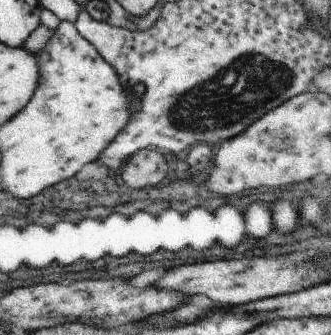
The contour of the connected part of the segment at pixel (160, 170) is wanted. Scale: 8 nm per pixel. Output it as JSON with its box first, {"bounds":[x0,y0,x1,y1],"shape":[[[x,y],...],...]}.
{"bounds":[122,148,170,188],"shape":[[[156,148],[139,150],[122,167],[124,180],[132,188],[158,186],[170,172],[164,154],[157,152]]]}

